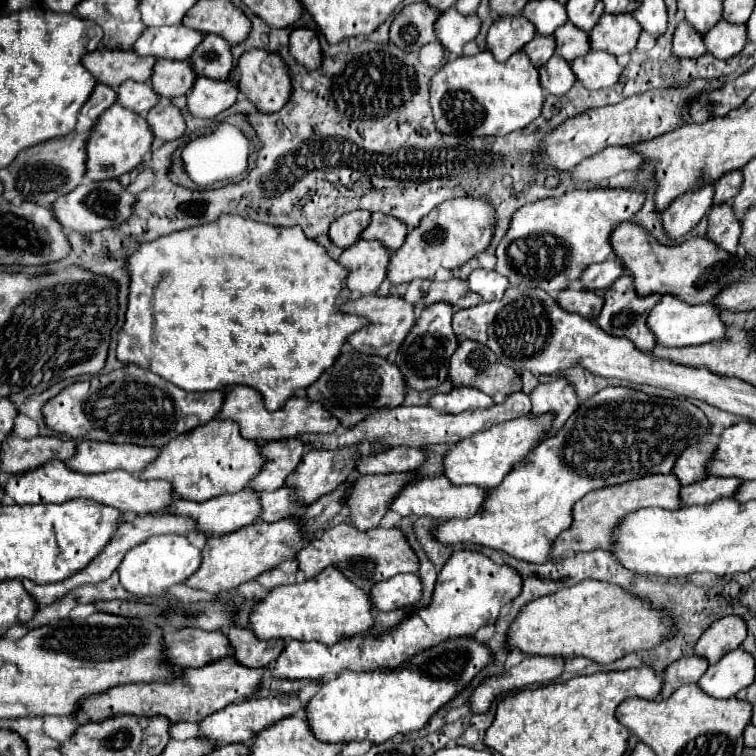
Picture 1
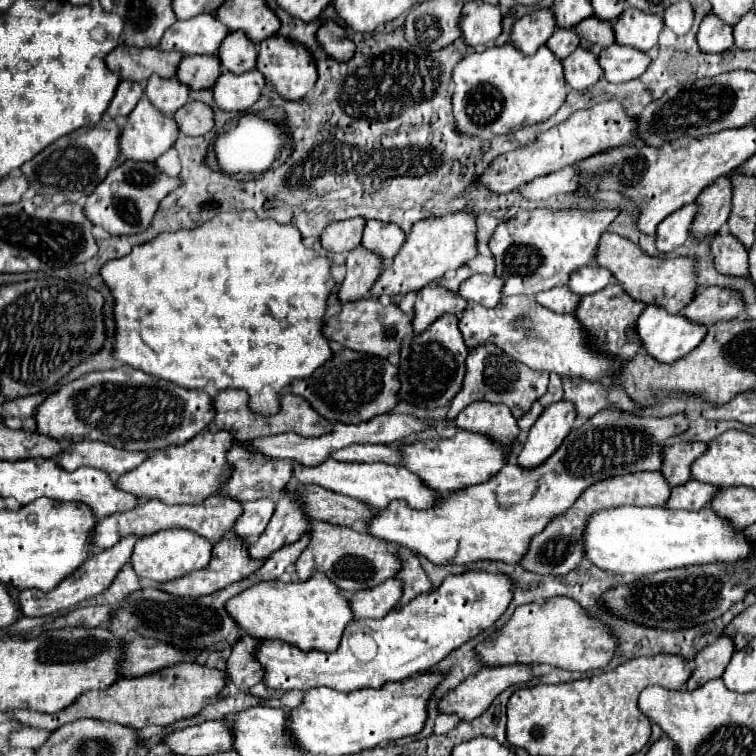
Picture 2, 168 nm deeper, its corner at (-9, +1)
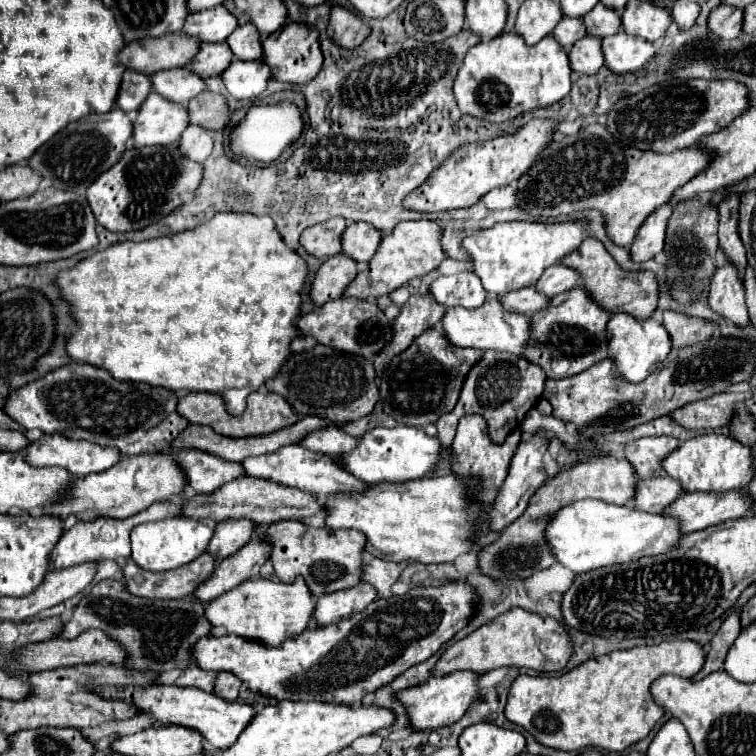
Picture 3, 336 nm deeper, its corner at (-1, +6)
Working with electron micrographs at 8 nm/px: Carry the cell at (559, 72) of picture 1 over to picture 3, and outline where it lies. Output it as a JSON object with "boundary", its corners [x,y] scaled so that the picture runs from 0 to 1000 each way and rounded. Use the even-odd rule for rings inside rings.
{"boundary":[[[772,48],[770,53],[765,53],[751,66],[757,95],[788,98],[796,90],[796,85],[799,85],[799,74],[796,74],[796,63],[794,61],[796,61],[794,50],[788,50],[788,48]]]}

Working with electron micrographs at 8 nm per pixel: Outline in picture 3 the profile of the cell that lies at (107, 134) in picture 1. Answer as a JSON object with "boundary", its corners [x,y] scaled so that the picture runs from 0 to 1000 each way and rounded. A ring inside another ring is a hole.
{"boundary":[[[198,122],[188,135],[177,159],[177,193],[222,193],[238,185],[238,177],[249,167],[249,148],[241,138],[214,132],[206,122]]]}

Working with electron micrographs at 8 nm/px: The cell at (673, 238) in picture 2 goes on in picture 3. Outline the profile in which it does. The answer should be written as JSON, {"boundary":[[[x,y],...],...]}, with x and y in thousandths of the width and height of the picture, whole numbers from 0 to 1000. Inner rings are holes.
{"boundary":[[[881,270],[870,278],[865,278],[854,288],[854,294],[844,304],[841,317],[833,325],[833,336],[836,336],[839,347],[854,347],[878,331],[881,299],[884,299],[886,286],[889,286],[889,272]]]}

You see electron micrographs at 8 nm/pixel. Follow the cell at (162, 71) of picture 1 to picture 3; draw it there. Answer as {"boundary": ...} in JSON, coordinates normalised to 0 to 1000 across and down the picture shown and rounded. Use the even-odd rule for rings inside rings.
{"boundary":[[[291,56],[291,58],[265,58],[262,71],[251,82],[251,93],[265,103],[286,101],[304,87],[307,77],[310,74],[304,74],[304,63],[299,63],[296,56]]]}

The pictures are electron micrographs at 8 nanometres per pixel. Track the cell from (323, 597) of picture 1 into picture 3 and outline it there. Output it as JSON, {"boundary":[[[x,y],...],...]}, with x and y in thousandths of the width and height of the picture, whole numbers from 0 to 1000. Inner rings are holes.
{"boundary":[[[399,762],[392,765],[392,770],[386,772],[341,765],[320,770],[304,783],[275,796],[272,817],[283,828],[296,828],[302,839],[325,841],[331,847],[347,847],[357,854],[373,854],[373,849],[399,839],[415,825],[415,804],[415,788]]]}

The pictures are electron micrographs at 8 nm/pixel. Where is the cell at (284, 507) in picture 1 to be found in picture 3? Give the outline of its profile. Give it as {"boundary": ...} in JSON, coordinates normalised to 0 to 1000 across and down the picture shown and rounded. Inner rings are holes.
{"boundary":[[[304,685],[286,693],[283,709],[275,720],[275,730],[283,733],[286,741],[304,735],[304,730],[320,725],[336,706],[336,690],[323,685]]]}

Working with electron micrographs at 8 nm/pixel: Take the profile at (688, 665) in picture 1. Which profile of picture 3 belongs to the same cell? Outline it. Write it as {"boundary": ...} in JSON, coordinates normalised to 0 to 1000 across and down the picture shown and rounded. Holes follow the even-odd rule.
{"boundary":[[[968,810],[952,828],[952,833],[944,839],[944,844],[937,852],[937,862],[934,862],[934,876],[929,881],[929,886],[915,897],[915,899],[926,899],[931,894],[937,894],[944,886],[952,886],[960,870],[963,857],[971,852],[974,841],[979,839],[979,817],[976,810]]]}

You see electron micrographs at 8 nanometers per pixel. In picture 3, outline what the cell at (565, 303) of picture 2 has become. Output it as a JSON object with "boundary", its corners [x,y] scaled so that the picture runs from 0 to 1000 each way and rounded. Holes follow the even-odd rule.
{"boundary":[[[704,378],[672,386],[661,397],[664,397],[669,410],[675,410],[675,413],[690,413],[690,415],[709,415],[709,413],[720,410],[728,402],[728,394],[720,392],[717,386],[712,386]]]}

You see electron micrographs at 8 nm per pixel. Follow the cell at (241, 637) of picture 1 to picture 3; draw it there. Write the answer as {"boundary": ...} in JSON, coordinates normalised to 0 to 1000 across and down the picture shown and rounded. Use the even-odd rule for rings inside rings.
{"boundary":[[[288,889],[283,918],[286,918],[286,921],[294,921],[294,923],[299,923],[299,926],[312,926],[312,923],[315,923],[317,907],[320,907],[320,902],[315,899],[312,892],[304,892],[304,889]]]}

